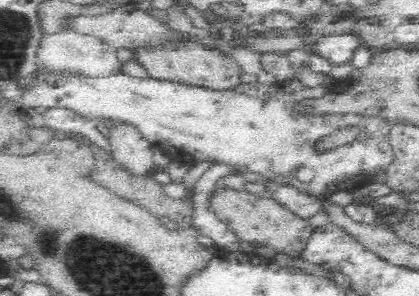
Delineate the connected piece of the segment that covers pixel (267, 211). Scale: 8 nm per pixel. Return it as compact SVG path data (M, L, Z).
M245 189L240 191L222 190L210 199L210 210L225 222L230 230L244 242L253 242L258 245L270 246L280 254L302 257L306 245L315 228L310 222L292 213L286 206L269 195L256 196Z

